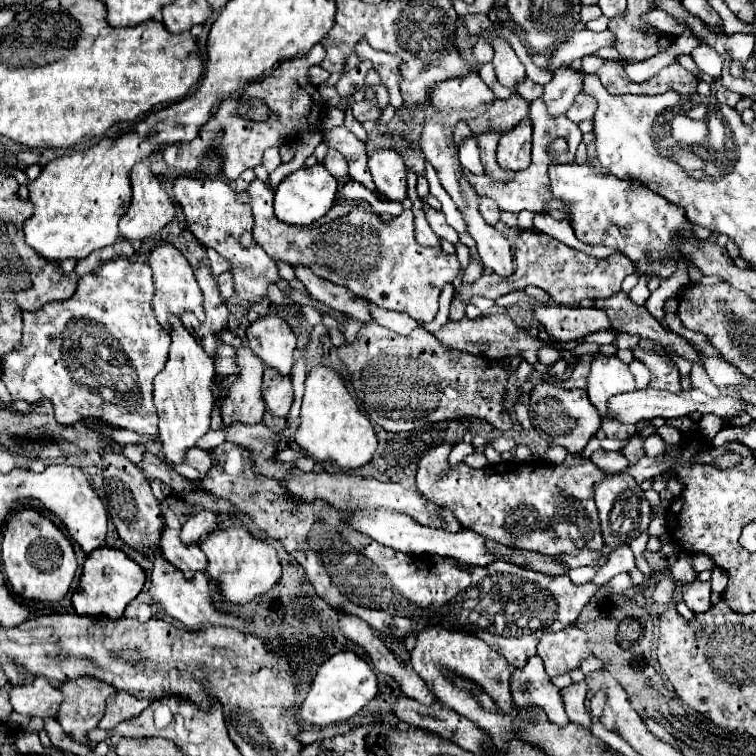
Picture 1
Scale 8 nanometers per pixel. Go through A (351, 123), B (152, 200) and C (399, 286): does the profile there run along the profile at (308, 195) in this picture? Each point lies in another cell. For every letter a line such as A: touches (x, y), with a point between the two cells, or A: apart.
A: apart
B: apart
C: touches (281, 220)

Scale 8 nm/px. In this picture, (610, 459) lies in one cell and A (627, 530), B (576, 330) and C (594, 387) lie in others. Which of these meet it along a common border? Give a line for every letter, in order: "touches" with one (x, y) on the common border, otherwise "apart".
A: touches (614, 473)
B: apart
C: apart

